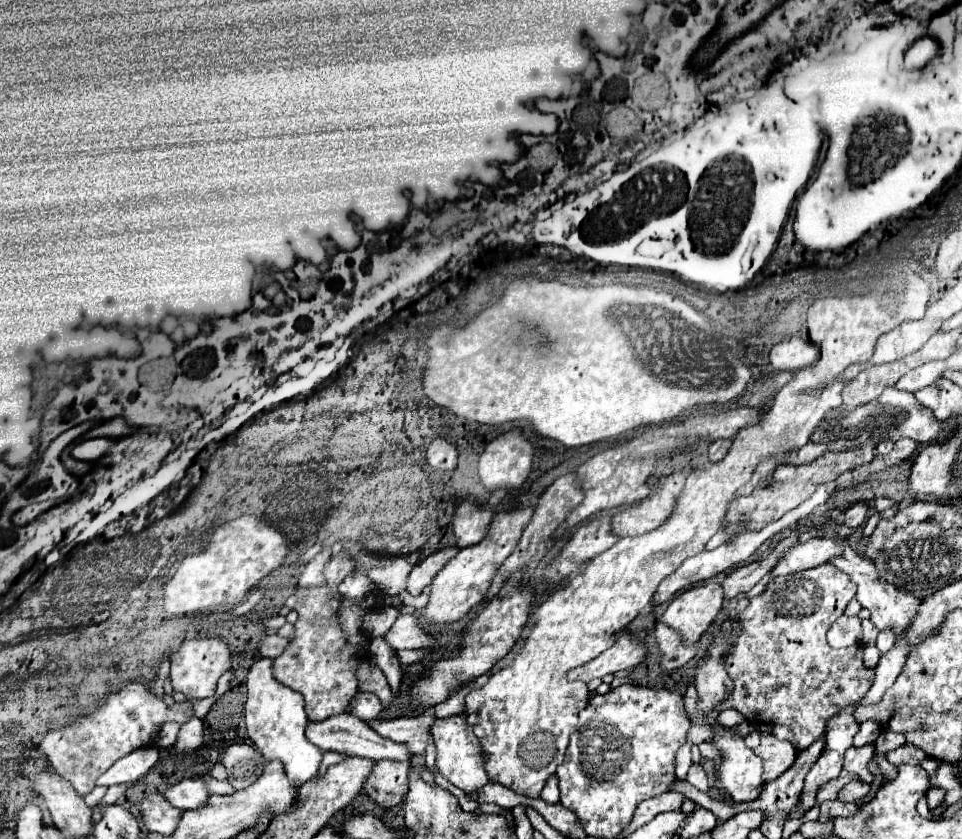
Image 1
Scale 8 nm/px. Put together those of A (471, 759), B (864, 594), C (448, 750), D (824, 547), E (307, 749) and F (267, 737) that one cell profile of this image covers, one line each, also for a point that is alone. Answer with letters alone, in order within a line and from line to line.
A C
B
D
E F

